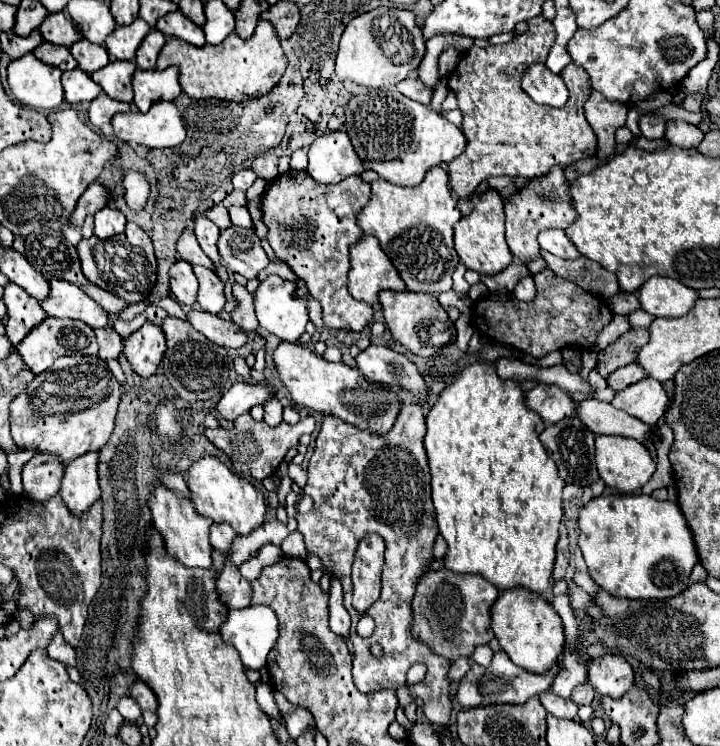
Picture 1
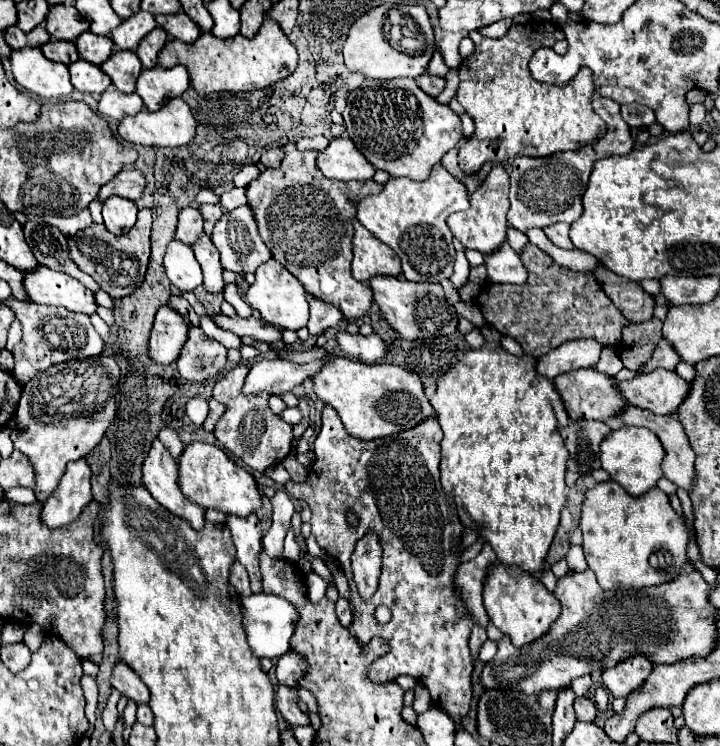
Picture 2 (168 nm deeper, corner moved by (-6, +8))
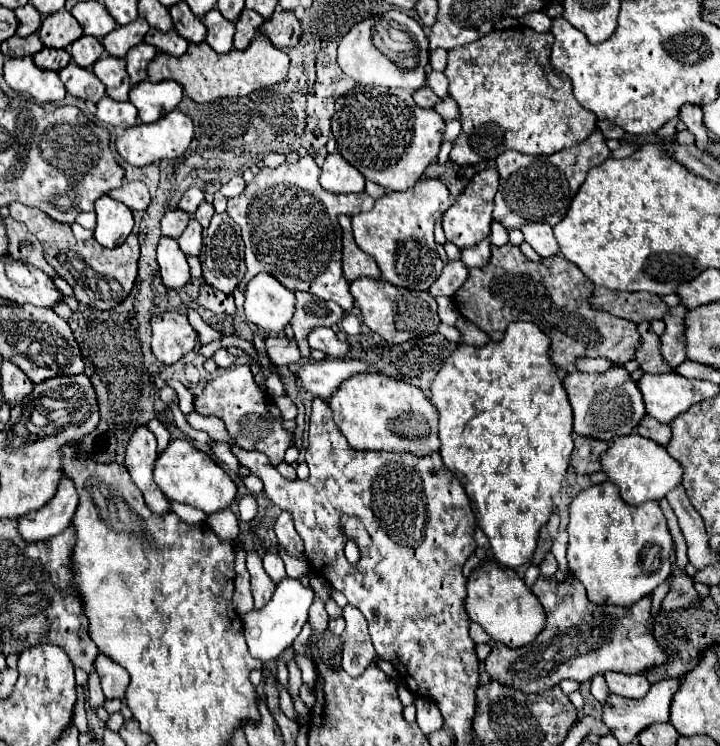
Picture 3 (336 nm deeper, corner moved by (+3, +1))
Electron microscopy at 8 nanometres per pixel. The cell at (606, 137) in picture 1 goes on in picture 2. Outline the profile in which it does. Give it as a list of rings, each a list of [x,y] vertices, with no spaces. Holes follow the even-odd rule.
[[[594,96],[592,100],[594,112],[606,122],[607,132],[594,140],[592,144],[582,146],[574,152],[556,152],[556,156],[546,158],[526,158],[516,156],[512,160],[510,172],[510,210],[508,210],[508,224],[520,232],[528,228],[544,228],[556,222],[568,222],[566,216],[580,216],[582,214],[582,194],[588,184],[588,176],[592,172],[592,164],[604,156],[612,154],[628,154],[634,146],[630,136],[628,124],[620,116],[620,104],[608,100],[606,96]]]

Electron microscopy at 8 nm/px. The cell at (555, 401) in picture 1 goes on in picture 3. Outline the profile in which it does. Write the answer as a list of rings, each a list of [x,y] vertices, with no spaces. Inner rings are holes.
[[[613,365],[605,373],[569,373],[563,379],[563,385],[573,407],[573,431],[577,435],[611,443],[617,437],[635,433],[635,427],[647,415],[643,407],[643,395],[623,365]]]

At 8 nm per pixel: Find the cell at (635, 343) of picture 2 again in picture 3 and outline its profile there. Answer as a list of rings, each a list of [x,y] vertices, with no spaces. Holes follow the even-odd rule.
[[[639,323],[639,335],[641,345],[635,353],[635,359],[641,363],[641,369],[645,373],[673,373],[675,369],[671,369],[669,363],[663,359],[659,351],[659,337],[653,333],[649,323]]]

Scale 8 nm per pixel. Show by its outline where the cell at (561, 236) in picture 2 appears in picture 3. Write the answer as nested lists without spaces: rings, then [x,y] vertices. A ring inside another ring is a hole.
[[[529,223],[521,227],[525,241],[541,255],[541,257],[553,257],[559,253],[557,241],[553,237],[553,229],[547,223]]]

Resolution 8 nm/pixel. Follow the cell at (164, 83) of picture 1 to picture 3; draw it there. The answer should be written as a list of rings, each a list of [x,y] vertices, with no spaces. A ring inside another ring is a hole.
[[[175,81],[159,83],[137,83],[129,91],[129,101],[139,109],[139,119],[143,123],[153,123],[167,113],[171,113],[183,97],[183,87]]]

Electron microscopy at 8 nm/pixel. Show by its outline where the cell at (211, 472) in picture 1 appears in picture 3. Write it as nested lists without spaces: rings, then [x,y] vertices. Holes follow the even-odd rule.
[[[185,439],[171,441],[157,457],[153,479],[159,485],[159,489],[165,493],[167,499],[197,507],[205,513],[215,513],[221,509],[227,509],[235,499],[235,483],[229,479],[229,475],[203,451],[195,449]]]

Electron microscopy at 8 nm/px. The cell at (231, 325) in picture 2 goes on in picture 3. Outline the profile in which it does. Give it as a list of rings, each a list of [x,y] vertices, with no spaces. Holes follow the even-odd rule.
[[[269,337],[269,339],[265,339],[265,345],[267,345],[267,351],[269,351],[271,361],[277,367],[283,367],[283,365],[291,365],[291,363],[301,361],[299,345],[293,339],[289,339],[289,337],[283,337],[283,339]]]

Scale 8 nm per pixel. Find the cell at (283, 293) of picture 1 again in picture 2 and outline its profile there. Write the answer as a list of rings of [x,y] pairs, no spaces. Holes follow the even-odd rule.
[[[268,260],[256,270],[256,282],[246,292],[246,302],[262,314],[262,320],[286,330],[300,330],[308,324],[308,298],[306,290],[278,260]]]

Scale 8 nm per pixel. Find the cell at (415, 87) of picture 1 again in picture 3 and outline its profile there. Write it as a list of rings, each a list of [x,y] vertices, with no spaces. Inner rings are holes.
[[[423,87],[423,89],[415,91],[413,99],[415,99],[415,103],[417,103],[419,107],[423,107],[423,109],[431,109],[431,107],[435,107],[435,105],[439,103],[439,97],[437,97],[429,87]]]

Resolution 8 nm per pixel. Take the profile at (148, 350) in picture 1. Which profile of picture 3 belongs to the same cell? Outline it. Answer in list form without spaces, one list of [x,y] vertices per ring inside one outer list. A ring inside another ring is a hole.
[[[165,311],[161,315],[155,315],[151,319],[151,327],[153,327],[151,341],[153,355],[165,365],[177,363],[183,355],[193,351],[195,343],[199,341],[197,331],[191,327],[187,315],[183,313]]]

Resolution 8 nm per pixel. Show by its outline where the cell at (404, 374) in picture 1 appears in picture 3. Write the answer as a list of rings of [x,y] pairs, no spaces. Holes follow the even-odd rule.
[[[327,327],[311,329],[311,333],[307,335],[307,343],[311,349],[319,349],[319,351],[327,353],[331,359],[343,357],[349,351],[347,343],[341,343],[337,339],[337,335],[333,333],[333,329],[327,329]]]

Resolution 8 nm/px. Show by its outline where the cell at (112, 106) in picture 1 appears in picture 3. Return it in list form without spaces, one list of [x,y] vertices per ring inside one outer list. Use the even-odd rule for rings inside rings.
[[[105,95],[99,103],[97,103],[97,113],[95,113],[97,121],[111,125],[111,127],[119,127],[119,129],[129,129],[135,127],[139,123],[137,119],[137,109],[133,107],[133,103],[119,103],[115,99],[111,99],[109,95]]]

